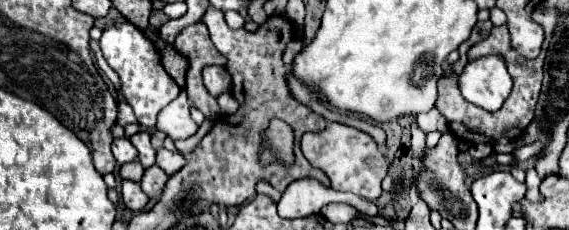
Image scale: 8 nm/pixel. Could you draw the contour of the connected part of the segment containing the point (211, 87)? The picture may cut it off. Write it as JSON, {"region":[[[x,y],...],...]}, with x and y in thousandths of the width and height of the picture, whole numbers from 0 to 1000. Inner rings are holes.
{"region":[[[364,287],[357,322],[360,322],[360,374],[374,417],[406,391],[406,330],[392,287]]]}

